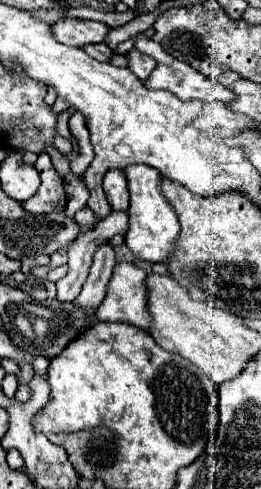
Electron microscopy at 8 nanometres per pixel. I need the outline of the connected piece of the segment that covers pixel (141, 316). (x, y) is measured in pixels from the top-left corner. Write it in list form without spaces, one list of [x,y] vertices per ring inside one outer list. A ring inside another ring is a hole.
[[[117,263],[107,287],[107,297],[97,309],[99,321],[121,321],[141,329],[149,327],[145,271],[133,263]]]

